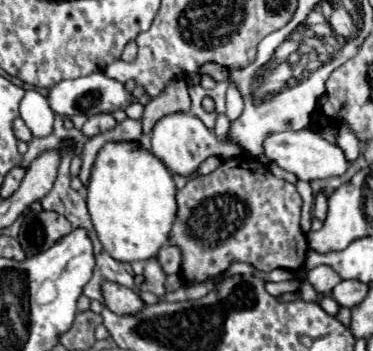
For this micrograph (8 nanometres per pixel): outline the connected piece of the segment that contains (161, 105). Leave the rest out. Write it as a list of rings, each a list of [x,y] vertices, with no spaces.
[[[176,79],[170,81],[164,91],[150,101],[150,105],[146,105],[144,109],[144,117],[142,117],[142,131],[150,133],[154,123],[170,113],[178,113],[178,111],[188,111],[190,109],[190,95],[188,95],[188,85],[184,79]]]

